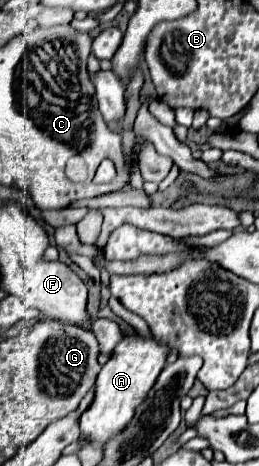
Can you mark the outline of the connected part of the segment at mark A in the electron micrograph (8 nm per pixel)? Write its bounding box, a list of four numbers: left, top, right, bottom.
[78,335,168,445]

